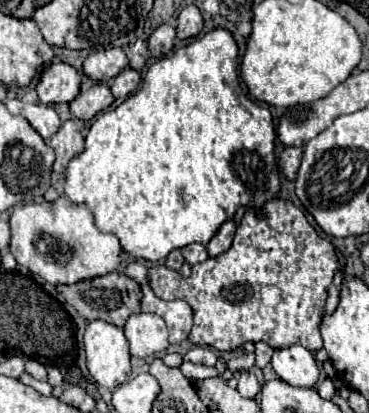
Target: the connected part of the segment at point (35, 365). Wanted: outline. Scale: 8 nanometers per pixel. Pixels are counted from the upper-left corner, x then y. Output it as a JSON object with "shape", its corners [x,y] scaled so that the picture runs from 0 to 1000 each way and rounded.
{"shape":[[[76,872],[70,877],[70,901],[81,910],[92,910],[98,920],[125,920],[125,891],[108,877],[98,877],[98,872]]]}

